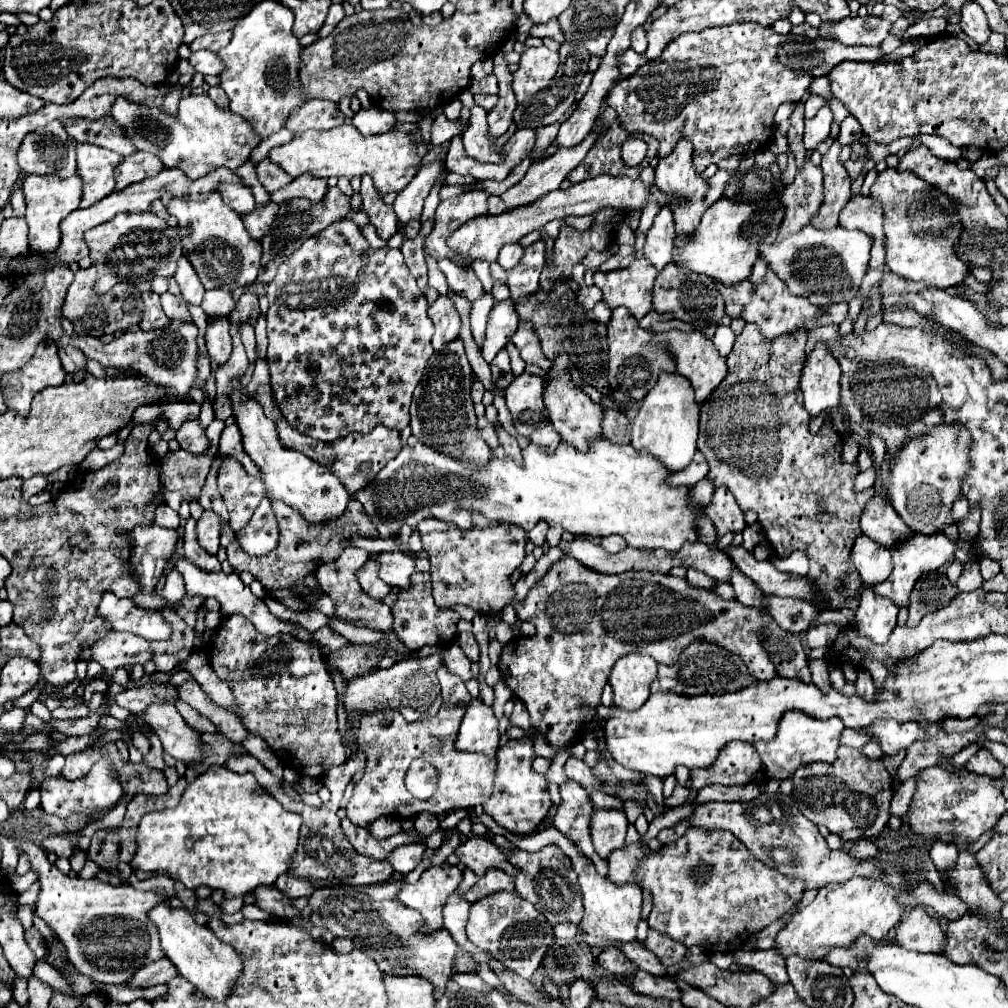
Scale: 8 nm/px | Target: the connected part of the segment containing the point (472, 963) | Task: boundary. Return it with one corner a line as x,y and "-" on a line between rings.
458,948
456,960
454,960
454,970
462,972
462,974
478,974
478,962
472,958
470,952
466,952
464,948

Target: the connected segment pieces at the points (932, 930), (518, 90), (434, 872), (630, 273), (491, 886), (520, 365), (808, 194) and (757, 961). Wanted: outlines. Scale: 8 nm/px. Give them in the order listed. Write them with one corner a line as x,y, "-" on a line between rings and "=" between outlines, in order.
914,908
904,920
896,926
896,940
900,946
916,952
940,952
940,942
944,938
944,928
940,920
932,918
924,908
=
526,48
514,72
512,90
518,102
524,102
532,92
544,88
558,70
558,52
540,48
=
440,864
428,868
416,884
404,884
398,892
398,900
408,908
414,908
422,914
424,926
422,932
440,930
442,924
442,906
446,898
458,888
462,880
460,868
452,864
=
634,258
628,268
612,272
596,272
594,284
602,290
602,298
610,308
626,306
634,318
642,318
652,310
652,288
658,270
646,258
=
490,868
490,870
486,870
486,874
480,876
478,882
464,894
464,898
466,898
468,902
476,902
476,898
482,898
484,894
492,894
492,892
496,892
496,890
514,892
512,876
504,874
502,870
=
508,342
508,346
506,346
506,350
508,350
508,354
510,354
510,365
511,370
514,376
520,376
522,372
524,372
524,360
520,358
520,354
518,354
518,350
512,346
512,342
=
810,158
804,160
804,166
798,170
794,182
786,184
782,190
784,204
784,220
780,224
780,232
792,234
800,230
800,226
812,222
822,206
822,190
824,190
824,174
822,168
814,166
=
776,948
770,950
742,950
734,954
734,960
742,966
752,966
752,970
758,970
772,978
776,984
786,984
788,973
784,958
776,952

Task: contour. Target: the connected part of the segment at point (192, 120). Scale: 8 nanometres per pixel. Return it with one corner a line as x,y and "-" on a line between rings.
190,94
182,98
176,114
168,114
162,106
150,108
146,104
136,104
126,96
118,96
112,104
110,116
124,128
126,138
136,150
156,150
166,168
180,168
192,180
218,166
226,166
230,170
242,166
258,144
244,118
218,108
206,94

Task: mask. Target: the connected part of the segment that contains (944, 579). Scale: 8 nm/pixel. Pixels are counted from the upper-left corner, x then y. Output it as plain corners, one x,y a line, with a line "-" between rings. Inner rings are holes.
928,572
920,576
908,602
908,626
916,626
924,614
944,608
956,594
958,588
944,572

